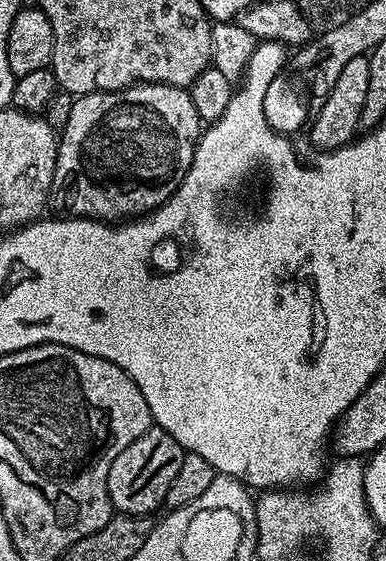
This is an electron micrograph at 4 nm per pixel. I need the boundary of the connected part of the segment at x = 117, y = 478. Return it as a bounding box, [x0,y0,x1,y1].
[108,426,187,516]

